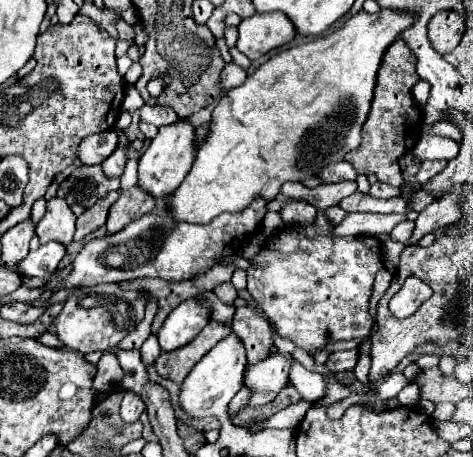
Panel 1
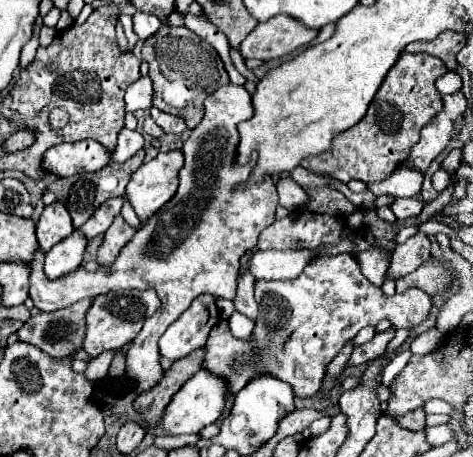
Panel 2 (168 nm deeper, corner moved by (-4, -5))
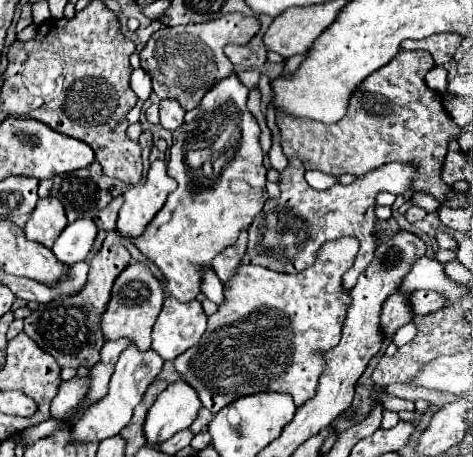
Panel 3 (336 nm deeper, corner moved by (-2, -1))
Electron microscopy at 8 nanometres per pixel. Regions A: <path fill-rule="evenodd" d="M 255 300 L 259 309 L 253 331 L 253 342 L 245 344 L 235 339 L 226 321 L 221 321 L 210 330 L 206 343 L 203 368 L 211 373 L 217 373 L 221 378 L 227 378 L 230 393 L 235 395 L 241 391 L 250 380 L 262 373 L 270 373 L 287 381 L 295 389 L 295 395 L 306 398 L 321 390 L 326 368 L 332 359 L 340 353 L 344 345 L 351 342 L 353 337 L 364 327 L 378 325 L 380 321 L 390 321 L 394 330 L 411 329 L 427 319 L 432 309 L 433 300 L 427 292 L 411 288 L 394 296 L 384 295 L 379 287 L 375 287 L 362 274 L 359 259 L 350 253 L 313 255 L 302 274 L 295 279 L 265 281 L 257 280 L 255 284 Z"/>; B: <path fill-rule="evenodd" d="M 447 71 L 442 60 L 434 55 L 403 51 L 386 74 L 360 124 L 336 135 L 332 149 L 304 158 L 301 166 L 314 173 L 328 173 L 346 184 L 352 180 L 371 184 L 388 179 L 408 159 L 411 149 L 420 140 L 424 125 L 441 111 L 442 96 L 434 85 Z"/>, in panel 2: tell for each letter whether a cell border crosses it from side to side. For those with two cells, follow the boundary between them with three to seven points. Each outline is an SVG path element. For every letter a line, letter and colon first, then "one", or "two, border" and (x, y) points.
A: one
B: one

